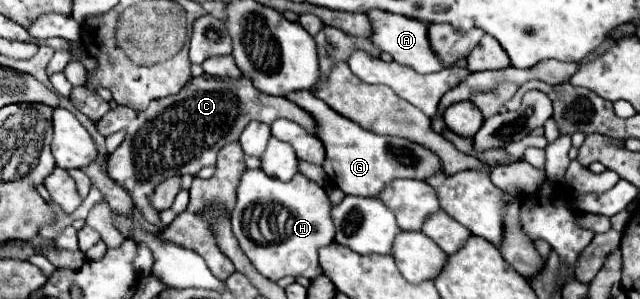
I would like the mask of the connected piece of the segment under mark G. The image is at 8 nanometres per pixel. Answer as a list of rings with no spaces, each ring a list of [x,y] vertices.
[[[292,92],[286,96],[300,108],[316,118],[316,136],[326,148],[326,160],[322,164],[330,182],[336,184],[344,194],[350,196],[376,196],[396,178],[416,178],[426,180],[442,170],[442,160],[432,150],[396,136],[380,136],[360,128],[356,122],[340,116],[312,92]]]

